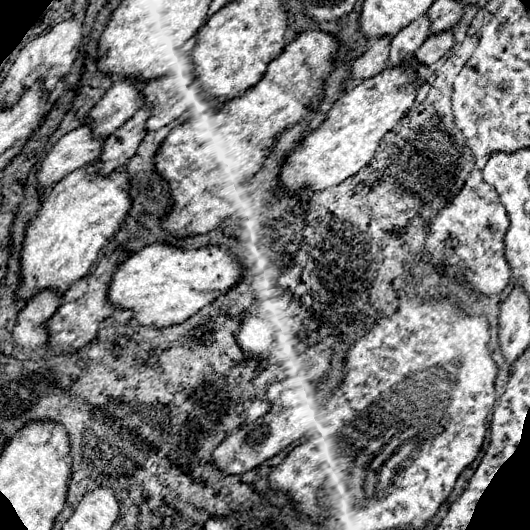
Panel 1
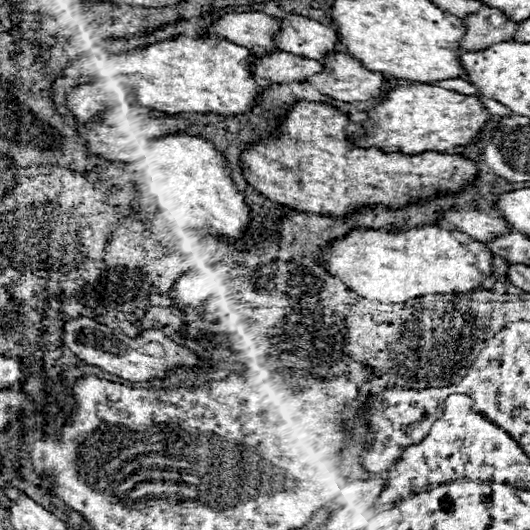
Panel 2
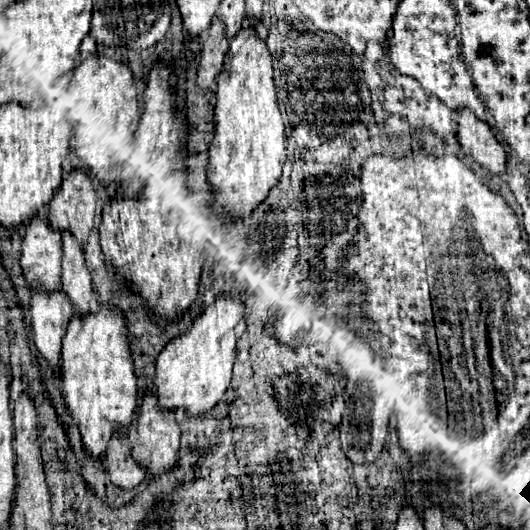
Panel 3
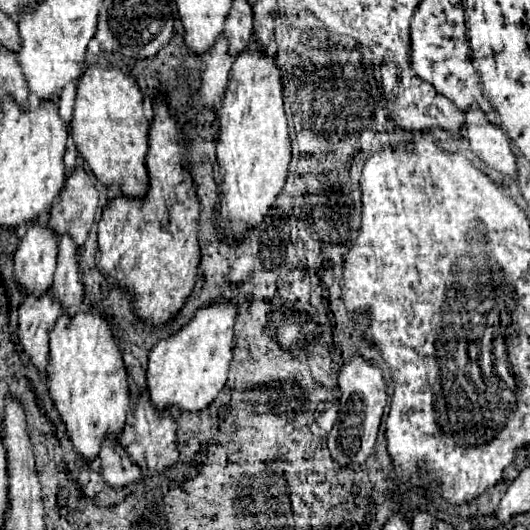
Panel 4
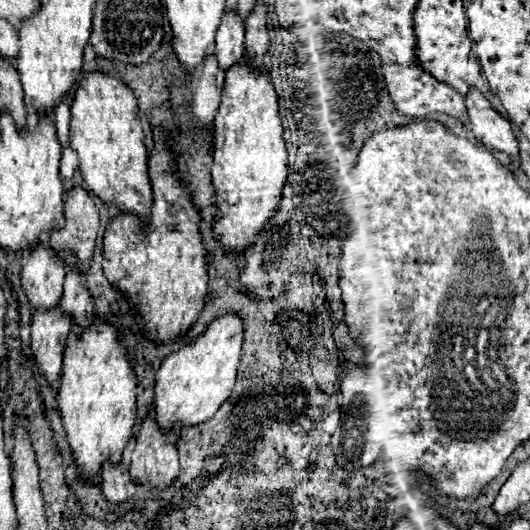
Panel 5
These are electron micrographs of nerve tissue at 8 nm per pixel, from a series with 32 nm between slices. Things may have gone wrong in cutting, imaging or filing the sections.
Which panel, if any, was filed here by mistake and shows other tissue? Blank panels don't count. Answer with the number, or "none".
none

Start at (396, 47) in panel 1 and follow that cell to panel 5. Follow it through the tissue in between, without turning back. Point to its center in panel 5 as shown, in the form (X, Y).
(229, 38)

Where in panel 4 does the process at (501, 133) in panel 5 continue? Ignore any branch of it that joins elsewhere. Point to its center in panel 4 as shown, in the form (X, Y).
(490, 145)

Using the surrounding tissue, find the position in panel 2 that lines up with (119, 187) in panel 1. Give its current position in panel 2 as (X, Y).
(258, 94)

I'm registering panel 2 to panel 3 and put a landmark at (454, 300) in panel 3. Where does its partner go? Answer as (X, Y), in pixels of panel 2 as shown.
(206, 455)

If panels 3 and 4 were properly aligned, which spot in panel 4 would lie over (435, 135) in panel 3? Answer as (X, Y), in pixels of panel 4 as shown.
(445, 140)

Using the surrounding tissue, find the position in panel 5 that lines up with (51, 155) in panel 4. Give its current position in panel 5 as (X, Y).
(48, 167)

